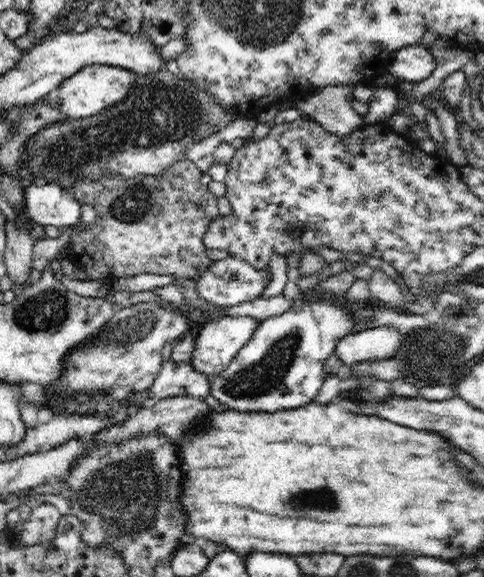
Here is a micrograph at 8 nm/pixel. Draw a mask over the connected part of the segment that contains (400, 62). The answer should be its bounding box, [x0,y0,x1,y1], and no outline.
[391,44,436,84]

